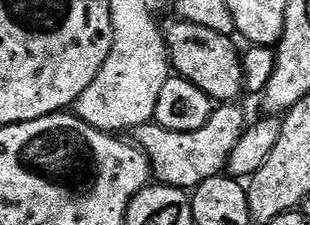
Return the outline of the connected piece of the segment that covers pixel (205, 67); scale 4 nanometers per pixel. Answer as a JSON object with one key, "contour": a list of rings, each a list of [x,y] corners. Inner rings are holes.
{"contour":[[[180,20],[172,29],[167,29],[166,43],[171,67],[175,75],[194,82],[213,102],[239,101],[244,87],[244,65],[241,53],[236,53],[233,37],[214,34],[206,26]]]}

